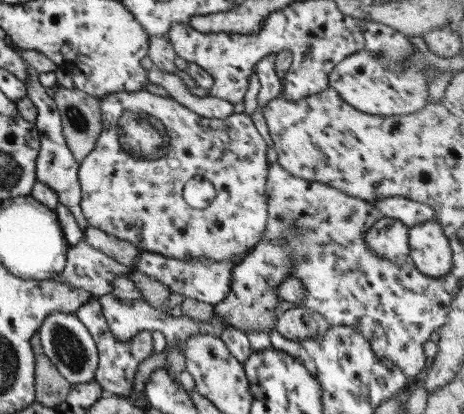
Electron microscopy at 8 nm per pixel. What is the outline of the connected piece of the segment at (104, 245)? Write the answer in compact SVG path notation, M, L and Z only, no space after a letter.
M89 226L84 230L83 240L87 240L87 243L95 246L99 251L107 254L107 256L119 260L119 262L130 269L131 272L137 271L136 262L140 251L133 243L123 241L123 239L109 235L93 226Z

